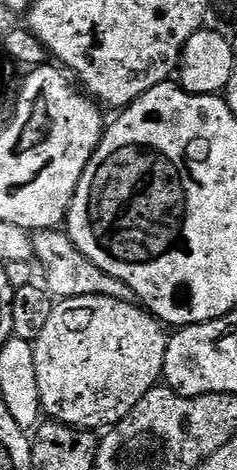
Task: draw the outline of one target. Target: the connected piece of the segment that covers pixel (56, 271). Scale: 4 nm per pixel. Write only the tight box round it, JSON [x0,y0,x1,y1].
[32,228,132,300]

